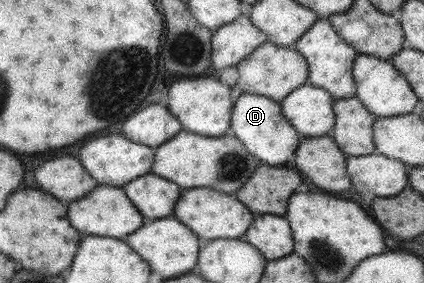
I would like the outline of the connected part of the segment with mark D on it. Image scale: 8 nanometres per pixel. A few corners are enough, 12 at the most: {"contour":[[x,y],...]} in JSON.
{"contour":[[241,92],[229,134],[265,164],[293,159],[302,136],[278,102]]}

